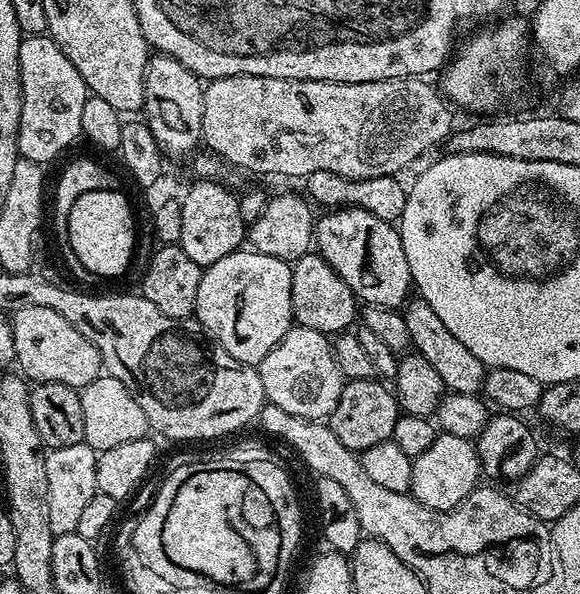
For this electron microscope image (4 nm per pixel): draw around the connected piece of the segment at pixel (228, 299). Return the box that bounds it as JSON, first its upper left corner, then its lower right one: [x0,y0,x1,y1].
[194,249,293,364]

